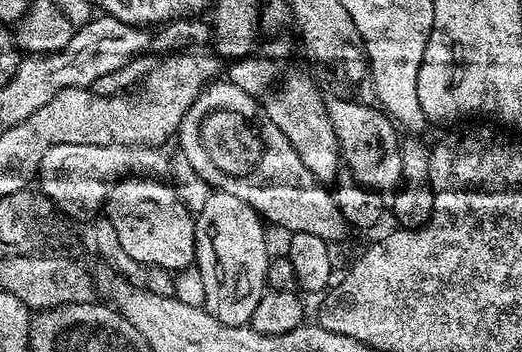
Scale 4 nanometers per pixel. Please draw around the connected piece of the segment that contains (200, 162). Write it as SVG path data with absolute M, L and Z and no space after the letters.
M217 80L206 86L204 92L196 98L194 104L184 114L177 133L178 140L180 142L178 144L180 151L183 151L185 156L187 156L189 164L193 166L198 176L208 183L212 189L228 192L231 196L236 196L239 200L243 200L244 203L260 214L262 219L265 219L268 223L272 224L273 222L275 225L285 229L285 232L311 232L311 236L319 236L323 241L330 244L336 244L336 242L351 234L351 227L349 223L343 220L332 193L322 183L318 182L315 176L311 176L311 172L305 167L303 160L299 160L299 152L295 152L295 148L291 148L291 140L287 140L287 136L284 136L283 132L265 115L264 107L260 104L260 101L254 95L243 92L233 82Z

